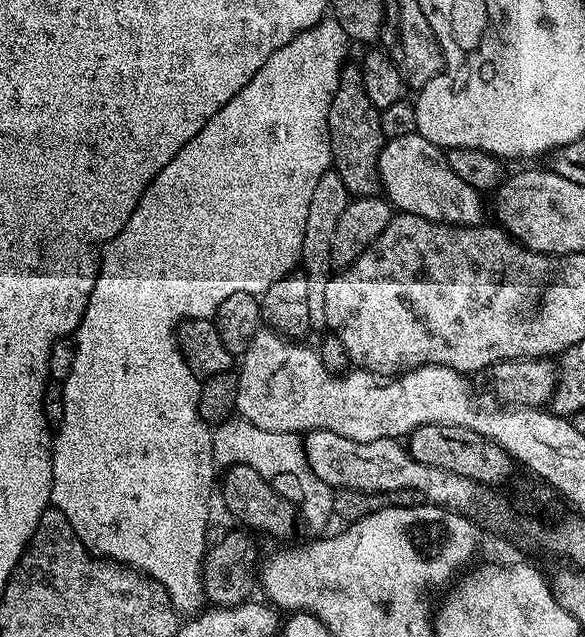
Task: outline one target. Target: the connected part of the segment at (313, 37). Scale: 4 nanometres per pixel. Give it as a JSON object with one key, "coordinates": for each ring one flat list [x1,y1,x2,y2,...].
{"coordinates":[[325,19,314,27,304,29,294,39,290,39,286,47,274,51,274,55,270,55,270,59,262,63,258,75,254,75,254,79,250,79,250,83,246,83,246,87,242,87,242,91,238,91,238,95,234,95,234,99,230,99,226,107,219,109,206,123,206,127,202,127,202,131,198,131,198,135,194,135,194,139,190,139,190,143,186,143,186,147,182,147,182,151,178,151,178,155,174,155,174,159,170,159,170,163,162,167,162,171,158,171,158,175,154,175,134,215,126,219,126,227,122,227,122,231,118,231,118,235,114,235,114,239,110,239,100,253,100,270,96,276,94,291,86,303,86,311,74,334,74,365,70,367,68,378,62,382,64,414,55,430,52,443,51,504,60,509,62,515,66,515,73,534,89,553,106,557,109,561,121,561,123,565,137,569,145,577,151,577,168,592,172,606,184,615,199,610,205,604,200,569,204,565,206,546,210,541,208,516,211,515,212,509,208,506,208,496,214,493,218,466,212,450,213,430,200,418,198,411,202,381,192,372,182,355,178,330,185,319,202,321,215,318,218,307,222,307,222,302,230,299,230,295,245,291,257,295,265,293,271,285,278,283,278,279,297,268,314,186,317,185,318,179,322,179,324,173,333,168,328,130,330,99,334,99,334,91,340,82,340,70,345,64,344,56,347,55,348,48,350,42,346,31,342,31,335,19]]}

